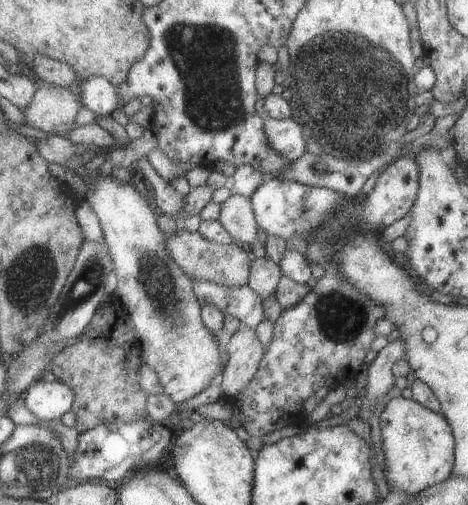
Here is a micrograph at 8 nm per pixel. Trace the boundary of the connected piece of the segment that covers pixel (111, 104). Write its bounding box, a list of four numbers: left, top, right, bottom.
[74,76,120,116]

